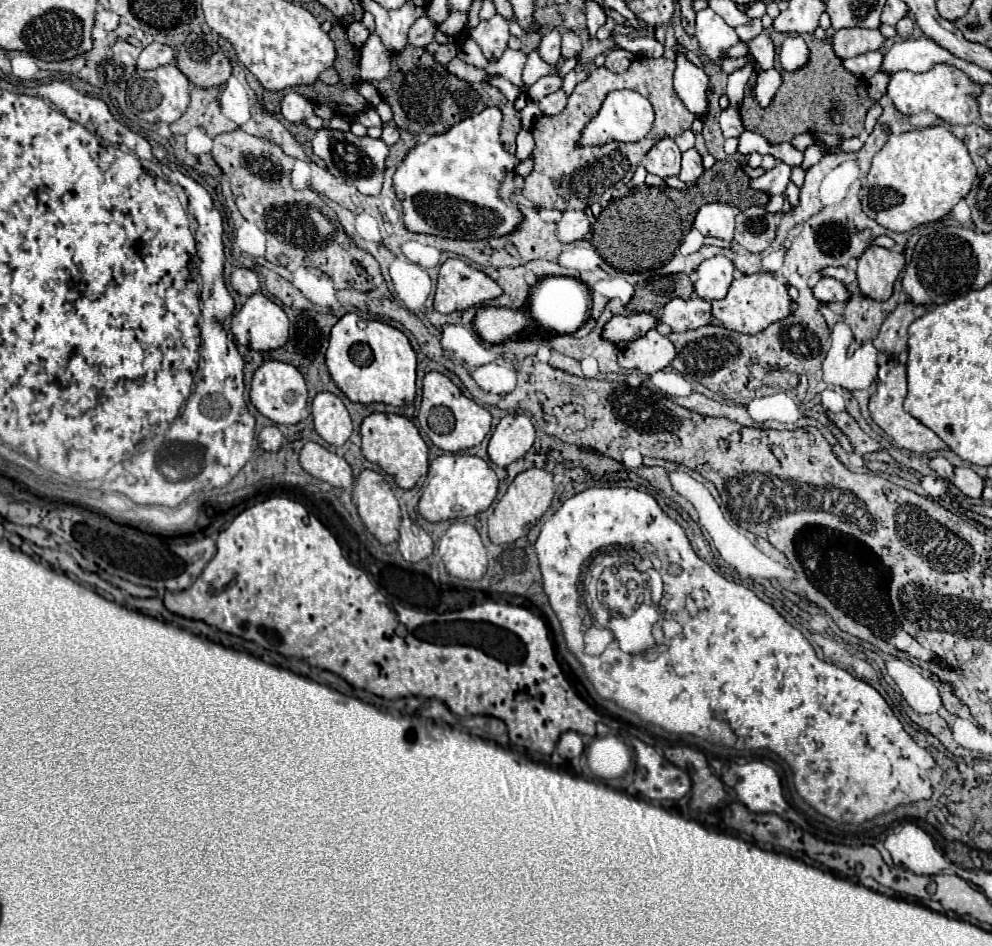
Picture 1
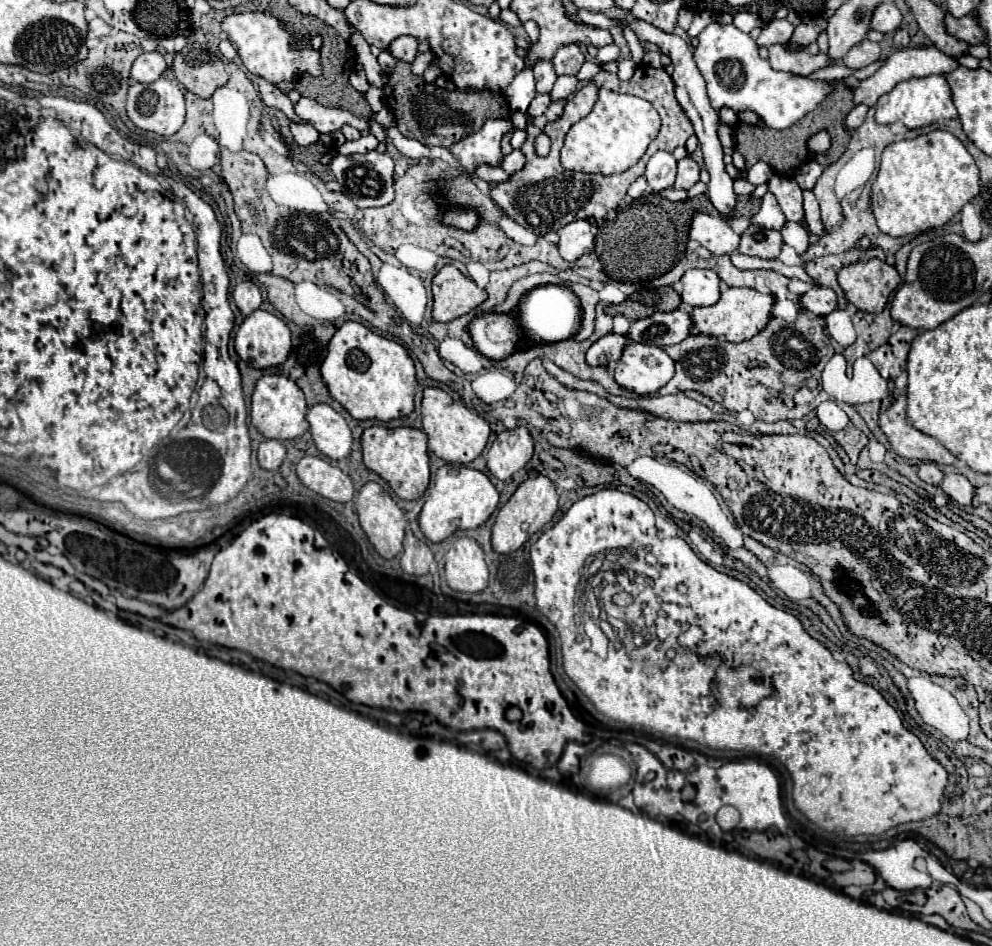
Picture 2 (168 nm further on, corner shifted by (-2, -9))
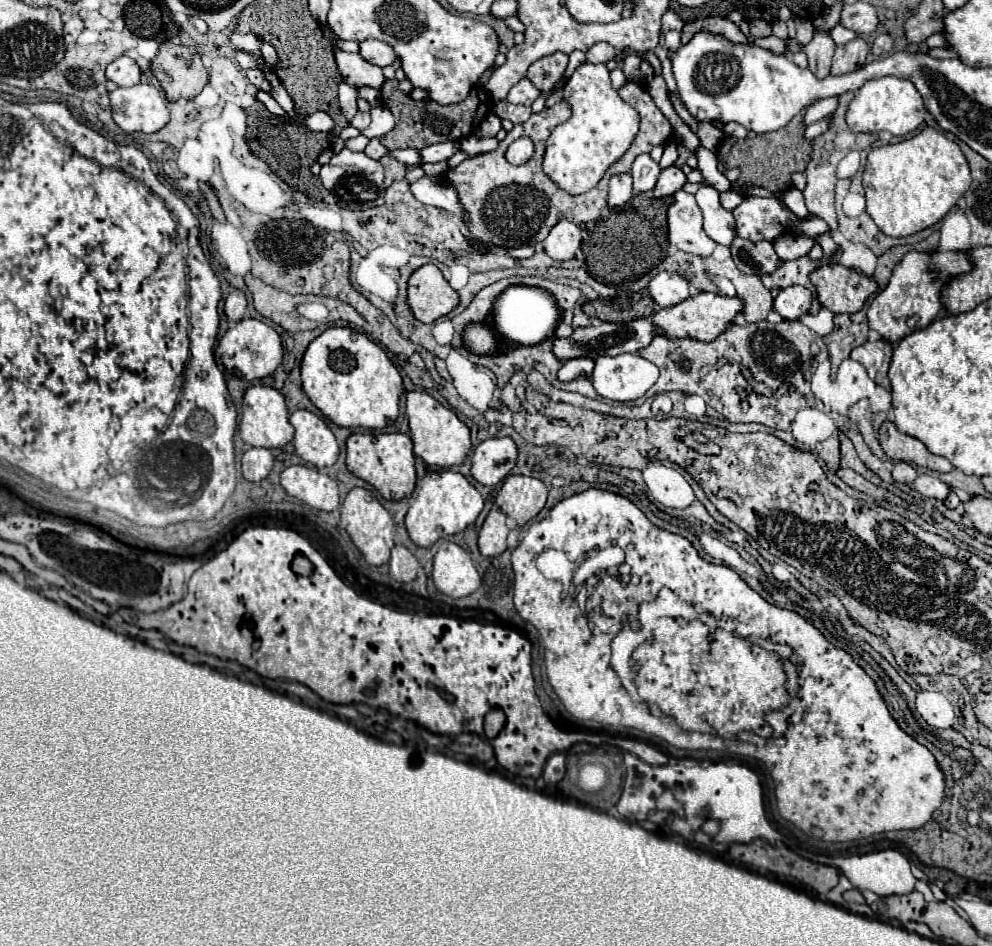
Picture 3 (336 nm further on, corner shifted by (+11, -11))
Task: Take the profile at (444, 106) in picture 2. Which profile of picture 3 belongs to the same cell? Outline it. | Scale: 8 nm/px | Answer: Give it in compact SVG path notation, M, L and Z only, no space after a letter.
M397 79L385 81L381 87L381 97L385 97L385 105L391 109L391 113L395 115L395 127L393 131L389 131L387 135L381 137L381 143L393 151L393 149L423 149L427 145L433 143L441 143L441 141L459 141L467 135L473 133L473 125L475 125L475 113L473 109L481 109L481 121L489 115L491 109L491 99L489 93L483 87L473 87L473 91L469 91L467 99L455 105L439 105L431 99L427 101L413 101L409 95L401 93L397 89Z

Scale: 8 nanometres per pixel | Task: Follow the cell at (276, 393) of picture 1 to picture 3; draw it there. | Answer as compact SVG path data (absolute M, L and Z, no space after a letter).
M253 385L245 391L239 435L247 445L277 449L277 447L287 445L293 439L293 433L295 433L295 429L289 423L289 413L287 413L287 407L285 407L285 399L279 391L275 391L273 387L265 387L265 385Z

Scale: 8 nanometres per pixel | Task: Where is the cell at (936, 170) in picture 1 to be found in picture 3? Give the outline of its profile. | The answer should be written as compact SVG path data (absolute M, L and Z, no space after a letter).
M925 127L915 137L895 145L871 149L863 171L867 213L875 225L891 237L907 237L935 225L955 207L969 185L971 173L963 151L933 127Z

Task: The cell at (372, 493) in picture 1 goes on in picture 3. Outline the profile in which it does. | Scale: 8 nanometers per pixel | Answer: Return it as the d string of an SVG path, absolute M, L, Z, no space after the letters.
M355 487L347 493L347 497L341 505L341 525L345 525L345 531L349 533L351 541L363 553L363 557L369 565L379 567L389 561L389 553L393 547L393 537L395 537L395 523L393 523L391 515L387 513L387 509L377 501L377 497L371 491L367 491L363 487Z

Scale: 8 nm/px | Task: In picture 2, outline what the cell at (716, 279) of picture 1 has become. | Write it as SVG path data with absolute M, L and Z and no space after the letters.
M690 269L682 277L682 301L692 307L708 307L720 299L720 277L712 269Z

